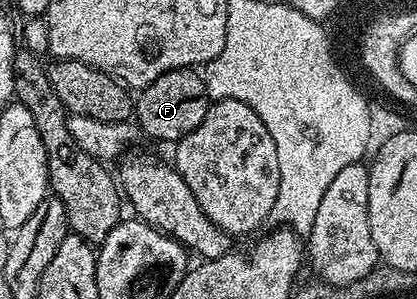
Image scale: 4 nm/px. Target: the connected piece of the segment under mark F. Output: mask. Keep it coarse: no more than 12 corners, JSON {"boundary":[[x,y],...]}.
{"boundary":[[194,68],[141,90],[133,117],[146,136],[177,143],[211,103]]}

